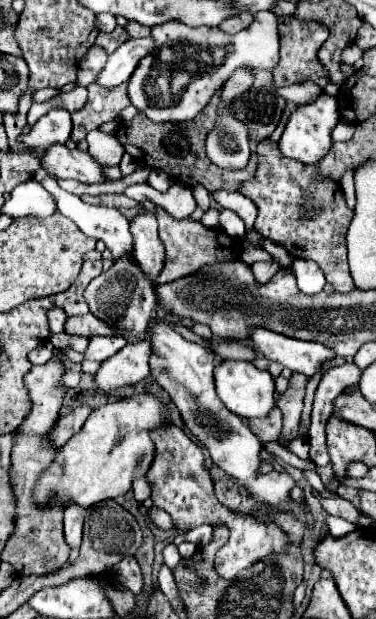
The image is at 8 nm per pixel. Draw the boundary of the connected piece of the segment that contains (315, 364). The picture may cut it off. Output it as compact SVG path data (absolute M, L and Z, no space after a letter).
M255 328L251 332L251 344L267 360L279 362L283 368L301 372L309 378L321 370L321 364L325 360L335 356L323 344L287 338L287 336L281 336L277 332L263 330L263 328Z

